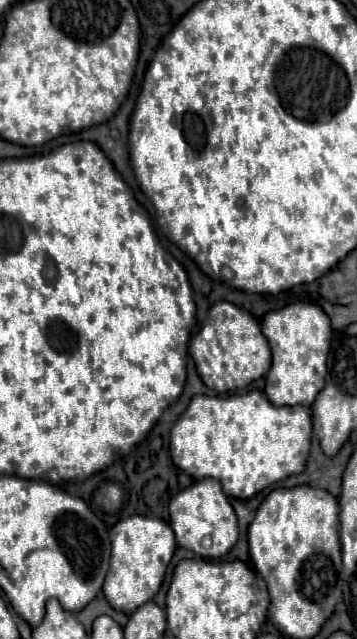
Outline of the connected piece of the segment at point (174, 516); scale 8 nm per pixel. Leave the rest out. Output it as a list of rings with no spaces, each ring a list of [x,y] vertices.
[[[204,478],[196,480],[182,492],[178,492],[170,504],[170,526],[176,534],[176,542],[204,558],[220,558],[224,556],[238,540],[238,524],[236,524],[236,512],[230,506],[226,494],[220,488],[218,480]]]

